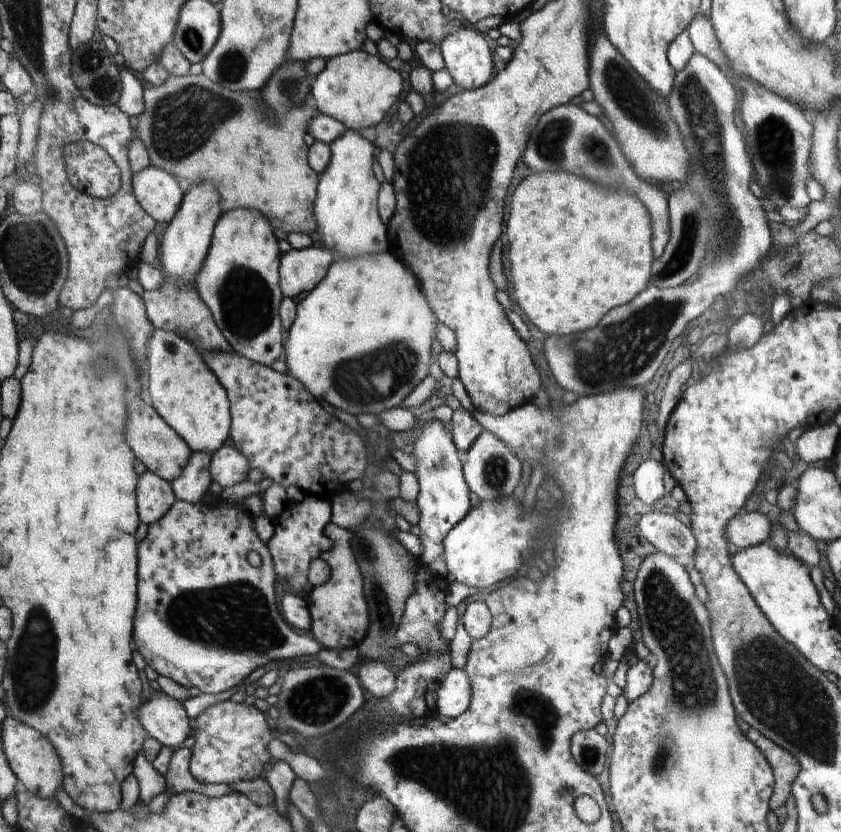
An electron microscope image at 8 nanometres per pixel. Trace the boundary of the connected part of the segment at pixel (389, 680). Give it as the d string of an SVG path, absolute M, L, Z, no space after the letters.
M367 660L360 663L357 678L368 697L384 698L395 690L395 676L397 670L388 667L384 662Z

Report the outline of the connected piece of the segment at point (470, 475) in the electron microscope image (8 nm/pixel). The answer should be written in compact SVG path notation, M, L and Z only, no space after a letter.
M483 430L482 434L470 446L466 462L462 463L462 470L469 492L476 494L480 501L506 500L514 494L522 478L522 464L504 442L500 442L494 434Z

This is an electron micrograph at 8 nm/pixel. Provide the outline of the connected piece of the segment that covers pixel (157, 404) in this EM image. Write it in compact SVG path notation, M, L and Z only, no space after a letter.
M154 330L147 351L144 397L192 452L212 455L229 442L231 414L227 394L194 346L176 332Z

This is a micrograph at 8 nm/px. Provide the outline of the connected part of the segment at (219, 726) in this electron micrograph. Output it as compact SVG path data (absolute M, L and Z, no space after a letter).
M240 697L224 700L208 706L196 718L196 744L192 747L190 773L202 784L234 784L242 780L263 777L272 763L268 754L271 730L262 712L255 706L246 706Z

